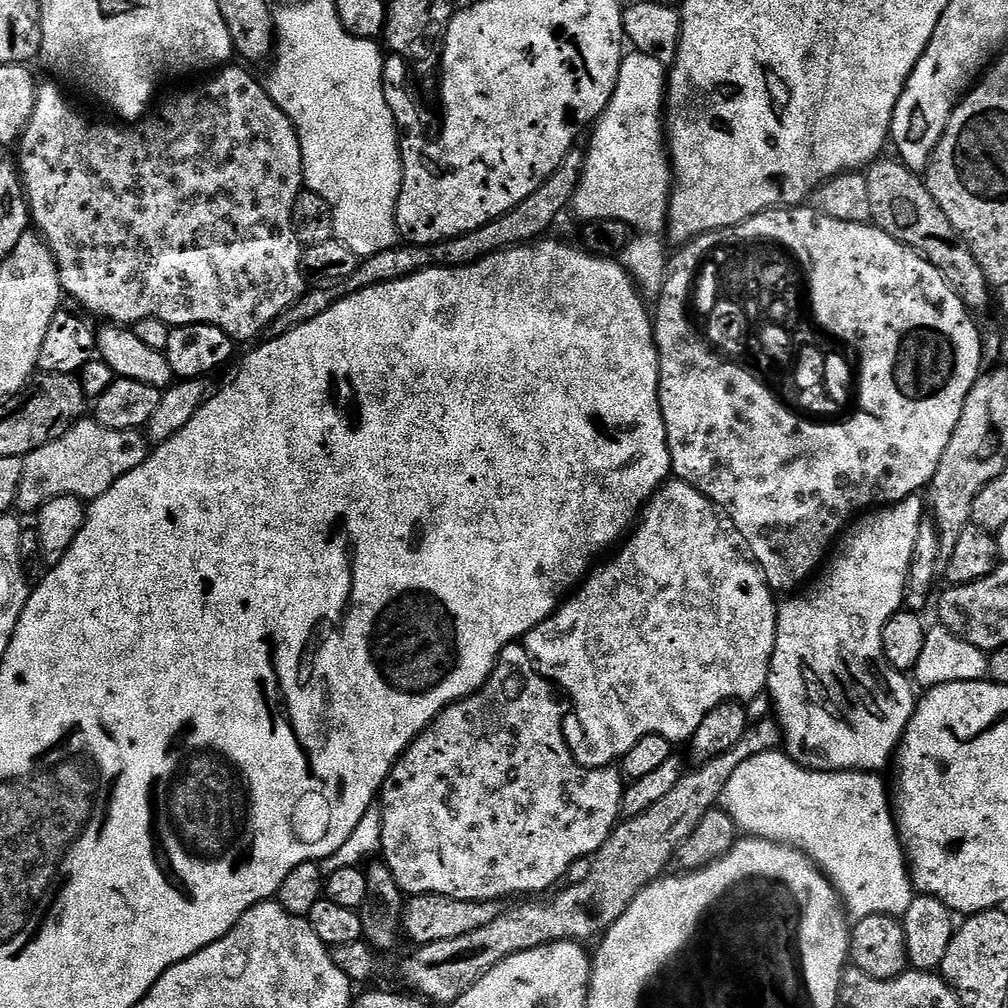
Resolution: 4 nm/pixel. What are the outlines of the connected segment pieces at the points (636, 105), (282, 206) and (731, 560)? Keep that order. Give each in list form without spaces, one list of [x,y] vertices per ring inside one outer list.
[[[635,50],[629,51],[627,55],[620,61],[620,69],[618,70],[618,82],[614,94],[610,98],[610,102],[606,106],[606,110],[601,114],[600,119],[596,121],[591,129],[592,141],[589,142],[588,148],[584,152],[584,169],[582,170],[582,178],[578,182],[578,190],[574,194],[570,205],[571,211],[577,212],[581,216],[581,221],[591,222],[593,220],[624,220],[633,230],[640,228],[644,232],[650,232],[657,228],[663,227],[668,222],[668,203],[672,197],[672,185],[674,177],[672,175],[672,161],[668,155],[666,147],[666,125],[664,122],[664,110],[666,107],[666,97],[668,94],[668,77],[669,69],[662,62],[658,62],[658,58],[650,58],[650,54],[642,54]]]
[[[221,67],[215,74],[209,75],[212,77],[205,84],[170,97],[161,106],[160,112],[153,111],[143,120],[116,124],[103,124],[100,120],[83,116],[64,97],[59,83],[41,83],[37,87],[33,113],[18,141],[20,183],[24,186],[24,197],[28,199],[31,223],[56,260],[63,295],[67,299],[69,296],[77,300],[89,317],[97,316],[101,322],[115,326],[131,326],[146,318],[155,318],[172,328],[181,328],[187,324],[209,324],[218,326],[218,330],[225,332],[233,342],[240,342],[254,339],[259,332],[267,333],[273,322],[304,295],[306,277],[300,268],[302,245],[294,234],[292,221],[294,202],[305,187],[298,134],[290,118],[286,118],[286,114],[282,114],[282,110],[270,98],[267,87],[261,81],[259,84],[247,72],[247,67],[232,67]]]
[[[669,479],[644,505],[638,523],[627,539],[615,549],[616,557],[609,564],[601,563],[593,567],[579,587],[561,603],[550,618],[546,618],[523,636],[524,649],[530,654],[541,677],[547,678],[561,689],[564,687],[576,707],[576,720],[584,731],[585,742],[588,743],[588,752],[579,753],[578,756],[581,768],[606,768],[615,765],[621,756],[628,753],[630,746],[638,742],[638,738],[661,736],[673,742],[691,741],[694,730],[702,726],[702,718],[706,718],[710,710],[714,710],[719,704],[753,700],[767,689],[776,641],[778,600],[759,567],[724,537],[719,519],[721,517],[712,501],[706,499],[697,488],[690,486],[685,480]]]

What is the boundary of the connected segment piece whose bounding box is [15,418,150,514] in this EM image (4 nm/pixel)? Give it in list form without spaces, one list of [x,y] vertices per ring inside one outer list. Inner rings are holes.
[[[81,418],[71,430],[62,434],[62,438],[23,457],[22,480],[18,482],[15,507],[35,514],[46,502],[59,496],[76,496],[85,502],[97,500],[102,494],[106,494],[106,490],[110,490],[110,486],[114,486],[114,482],[118,482],[118,478],[122,478],[122,474],[134,470],[134,466],[149,459],[149,456],[150,444],[143,431],[110,430],[97,423],[94,418]]]

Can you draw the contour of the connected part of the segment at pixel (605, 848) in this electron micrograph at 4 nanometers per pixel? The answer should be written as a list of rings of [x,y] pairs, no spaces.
[[[769,718],[758,724],[749,723],[746,734],[742,734],[740,741],[730,751],[703,761],[699,766],[696,766],[700,768],[694,769],[693,772],[692,769],[685,771],[682,782],[678,782],[678,786],[674,786],[674,790],[670,790],[670,794],[666,794],[666,798],[661,798],[655,806],[650,806],[650,810],[646,810],[646,814],[629,816],[623,822],[617,823],[610,838],[606,838],[604,845],[597,850],[595,856],[591,857],[589,864],[592,865],[588,868],[588,877],[585,880],[580,880],[577,884],[570,885],[569,888],[561,887],[555,893],[557,896],[553,900],[546,901],[545,904],[520,902],[517,903],[520,904],[517,908],[505,907],[500,915],[494,918],[494,922],[490,922],[490,926],[482,926],[482,930],[462,934],[462,938],[450,938],[447,942],[430,942],[419,945],[415,950],[412,950],[416,952],[410,953],[400,964],[400,976],[404,979],[405,984],[403,987],[419,994],[425,1001],[431,1002],[433,1000],[436,1004],[450,1006],[455,1000],[462,998],[466,994],[466,990],[470,990],[474,986],[474,982],[478,982],[486,973],[494,970],[494,966],[498,966],[498,962],[502,962],[522,950],[534,950],[538,946],[553,944],[559,940],[588,942],[591,936],[596,938],[607,932],[611,924],[618,922],[618,918],[622,918],[622,914],[628,909],[630,902],[634,902],[634,898],[642,889],[661,879],[669,871],[670,865],[675,861],[678,846],[682,846],[682,842],[686,842],[686,838],[690,838],[690,834],[694,834],[694,826],[698,826],[698,822],[702,822],[702,818],[706,818],[710,809],[721,803],[726,790],[726,782],[730,782],[734,770],[738,770],[738,766],[742,766],[742,762],[746,762],[746,758],[757,756],[763,752],[777,751],[783,743],[784,729],[781,728],[779,719]]]

